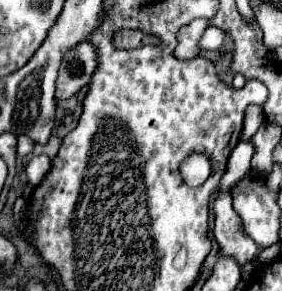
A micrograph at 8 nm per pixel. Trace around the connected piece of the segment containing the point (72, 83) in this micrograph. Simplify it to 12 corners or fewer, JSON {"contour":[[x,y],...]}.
{"contour":[[82,42],[64,52],[56,100],[74,96],[90,82],[96,50]]}

